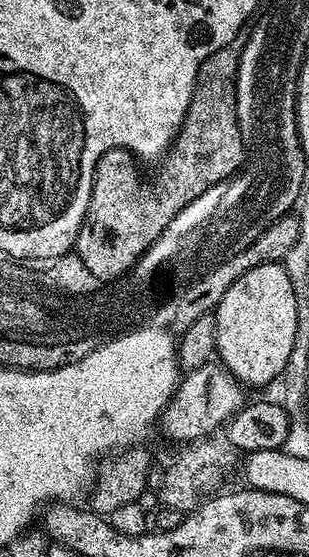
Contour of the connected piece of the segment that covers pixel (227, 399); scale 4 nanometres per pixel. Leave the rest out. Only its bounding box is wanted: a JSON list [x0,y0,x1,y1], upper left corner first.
[160,361,244,444]

